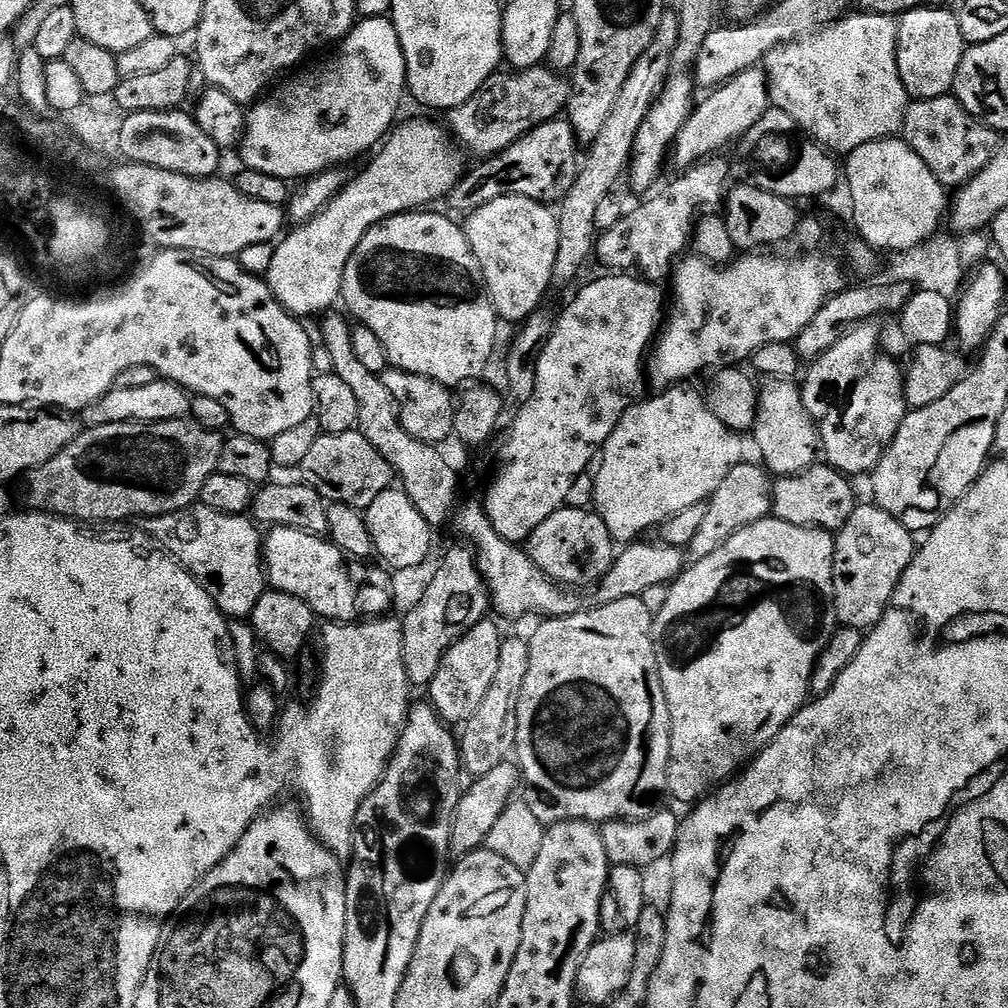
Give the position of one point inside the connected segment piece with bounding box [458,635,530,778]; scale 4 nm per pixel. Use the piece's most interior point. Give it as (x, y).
(489, 739)

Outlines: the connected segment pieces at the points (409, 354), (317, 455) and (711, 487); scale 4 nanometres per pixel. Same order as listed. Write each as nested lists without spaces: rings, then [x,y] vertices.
[[[432,210],[402,212],[399,216],[392,216],[389,220],[383,220],[381,224],[375,224],[374,227],[368,229],[368,233],[362,238],[362,242],[358,242],[358,250],[354,250],[354,254],[344,271],[342,304],[349,308],[347,311],[353,317],[355,317],[354,315],[357,316],[355,319],[359,323],[365,324],[370,330],[374,330],[374,334],[378,334],[378,339],[381,340],[382,346],[386,346],[388,362],[393,369],[409,372],[415,376],[425,376],[434,382],[445,384],[450,390],[456,390],[469,382],[479,381],[483,377],[480,375],[483,374],[484,367],[487,366],[488,359],[492,356],[492,347],[496,344],[498,317],[496,308],[492,305],[492,300],[487,294],[484,275],[474,258],[472,247],[466,238],[463,227],[459,223],[456,225],[451,220],[451,218],[453,219],[451,215],[448,215],[449,217],[439,216],[436,212],[428,211]]]
[[[358,430],[346,434],[320,435],[314,446],[302,458],[298,469],[299,479],[309,484],[325,501],[334,504],[354,506],[361,510],[370,506],[378,494],[387,488],[393,487],[394,473],[390,462],[366,442],[366,438]]]
[[[673,386],[663,389],[659,394],[652,394],[649,400],[633,403],[622,414],[622,418],[618,422],[618,426],[614,430],[614,434],[610,434],[610,438],[604,443],[602,451],[598,456],[598,465],[600,469],[594,472],[595,488],[593,490],[592,504],[596,515],[602,518],[602,522],[606,522],[606,526],[610,530],[613,541],[616,542],[632,542],[643,534],[647,528],[652,530],[659,529],[665,520],[669,520],[674,514],[678,514],[678,510],[686,510],[686,506],[694,506],[695,504],[703,504],[708,501],[714,494],[714,490],[718,490],[718,486],[722,486],[722,478],[726,478],[726,474],[730,474],[730,470],[741,463],[744,448],[740,445],[741,437],[737,433],[731,432],[726,426],[722,426],[722,422],[718,422],[718,418],[714,418],[714,414],[710,414],[707,399],[703,395],[700,396],[694,389],[688,388],[692,386]]]

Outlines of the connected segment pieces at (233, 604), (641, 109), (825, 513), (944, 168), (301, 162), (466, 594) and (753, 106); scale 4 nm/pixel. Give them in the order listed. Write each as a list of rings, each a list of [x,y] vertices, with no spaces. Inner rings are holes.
[[[193,506],[161,516],[137,516],[134,524],[204,587],[225,617],[251,617],[258,598],[266,591],[266,577],[262,532],[247,515],[231,516]]]
[[[665,10],[650,46],[646,46],[638,62],[634,62],[634,70],[626,74],[626,82],[622,82],[622,90],[618,90],[618,99],[606,117],[606,123],[598,133],[598,138],[594,138],[594,142],[587,145],[580,162],[580,172],[574,178],[574,186],[570,186],[570,190],[560,199],[556,212],[558,258],[554,258],[553,285],[568,283],[579,274],[588,259],[593,259],[598,235],[594,226],[596,207],[602,202],[602,198],[613,195],[615,188],[612,187],[625,175],[628,162],[632,159],[638,126],[651,110],[653,100],[664,88],[664,81],[671,71],[672,55],[678,46],[679,29],[677,13]]]
[[[817,462],[798,474],[778,476],[772,483],[771,515],[782,522],[807,528],[825,528],[833,534],[846,526],[850,514],[858,507],[853,481],[827,462]]]
[[[955,95],[912,100],[904,115],[902,139],[926,162],[934,177],[952,190],[978,175],[1000,148],[1001,133],[974,118],[957,102]]]
[[[383,16],[361,19],[346,39],[340,41],[335,52],[336,57],[325,68],[288,78],[293,80],[285,79],[276,86],[281,88],[273,87],[247,109],[244,135],[238,145],[245,169],[274,174],[274,178],[289,182],[300,182],[344,162],[340,160],[352,160],[363,152],[371,153],[392,131],[398,120],[396,111],[400,108],[400,99],[406,96],[408,79],[406,58],[398,42],[398,30],[394,30],[391,19]]]
[[[459,543],[445,551],[442,566],[439,567],[438,574],[431,579],[430,586],[426,587],[426,592],[422,595],[418,606],[403,613],[402,616],[402,662],[406,666],[406,678],[413,689],[427,689],[434,674],[438,674],[438,666],[442,662],[446,650],[450,650],[450,646],[454,646],[454,642],[462,639],[476,623],[485,619],[490,612],[488,588],[480,577],[475,551],[467,543]]]
[[[763,67],[748,68],[739,72],[732,80],[726,81],[718,88],[711,89],[710,96],[716,101],[713,104],[697,103],[692,113],[686,118],[682,130],[670,153],[671,163],[676,163],[680,170],[687,170],[693,164],[701,163],[727,146],[731,140],[739,141],[758,118],[767,114],[770,107],[768,99],[768,75]],[[724,100],[724,104],[722,101]]]

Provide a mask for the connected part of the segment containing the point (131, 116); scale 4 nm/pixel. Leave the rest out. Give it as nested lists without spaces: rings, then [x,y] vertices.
[[[184,110],[170,112],[130,112],[122,122],[122,138],[120,139],[119,155],[133,164],[154,166],[158,170],[170,170],[174,174],[189,176],[195,180],[207,180],[215,177],[220,168],[222,149],[198,126],[195,115],[184,113]]]

